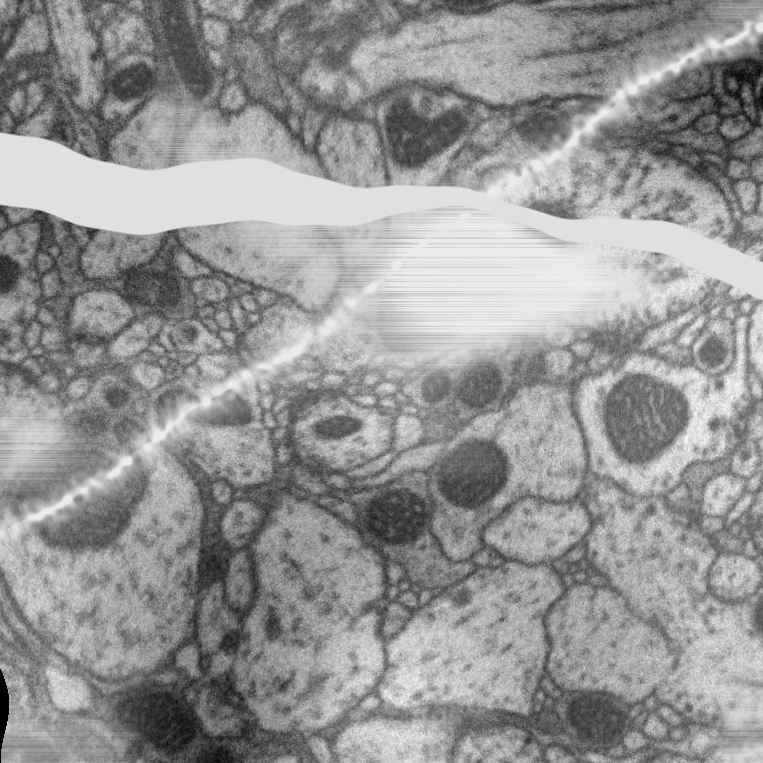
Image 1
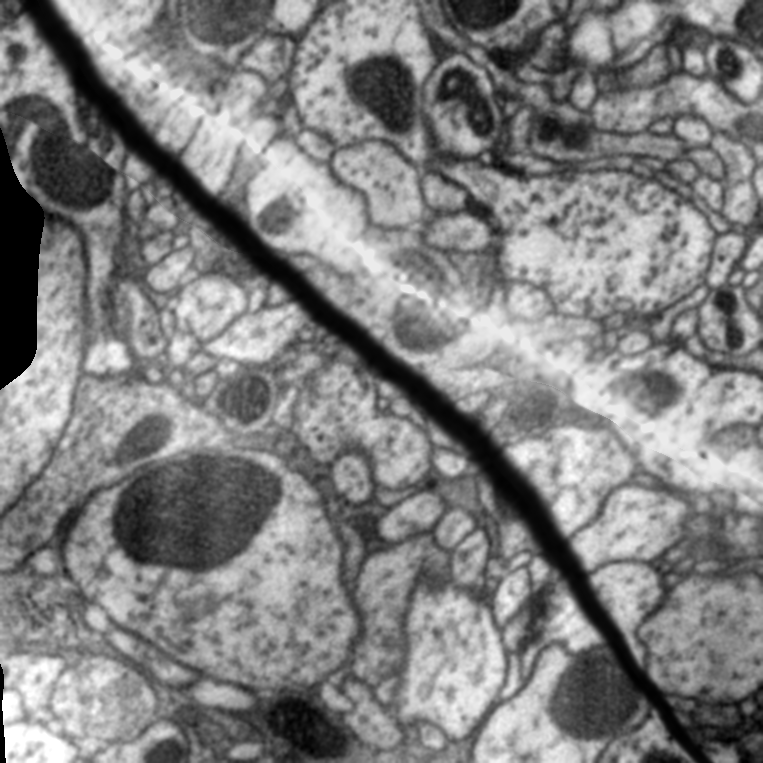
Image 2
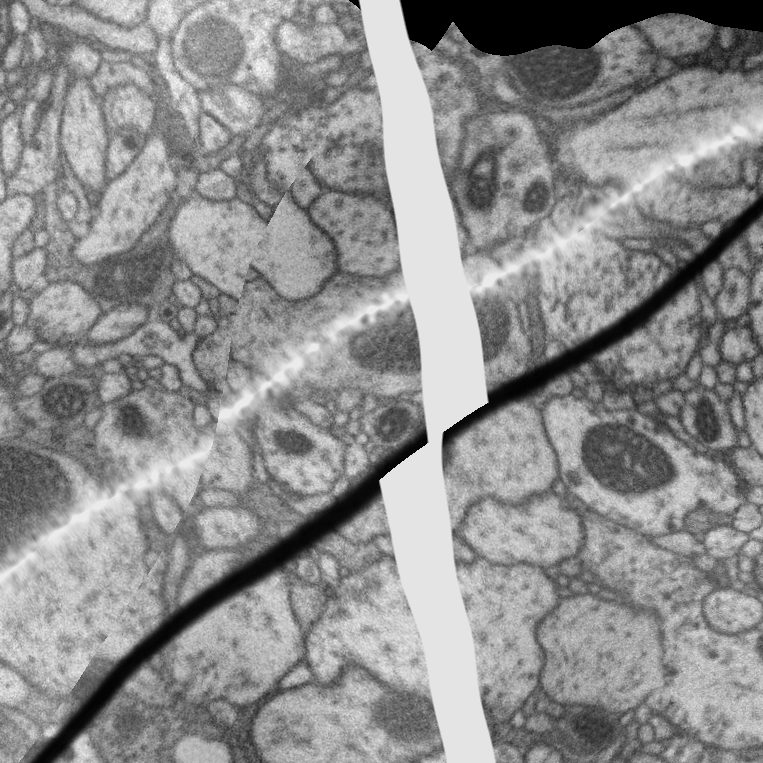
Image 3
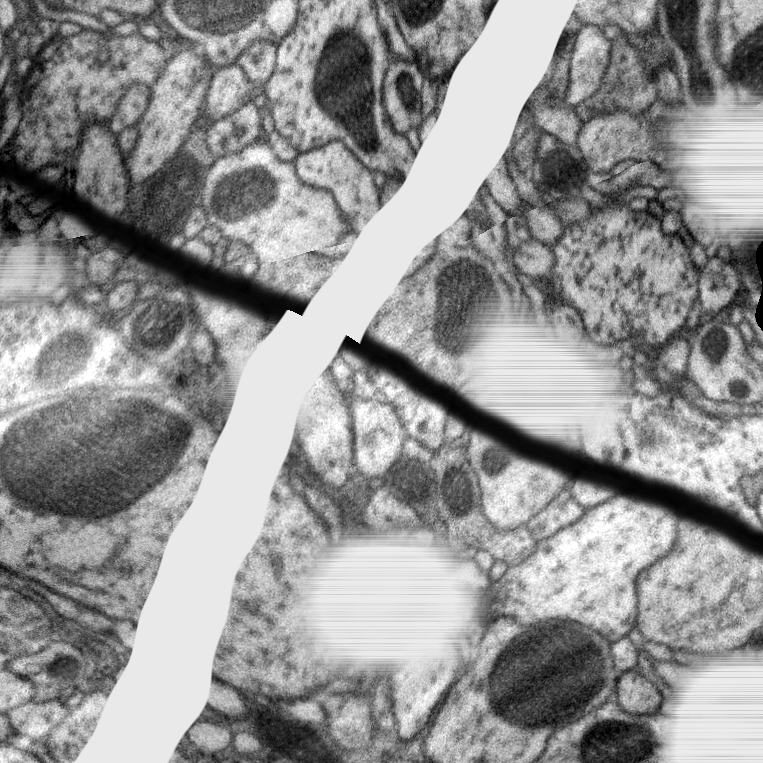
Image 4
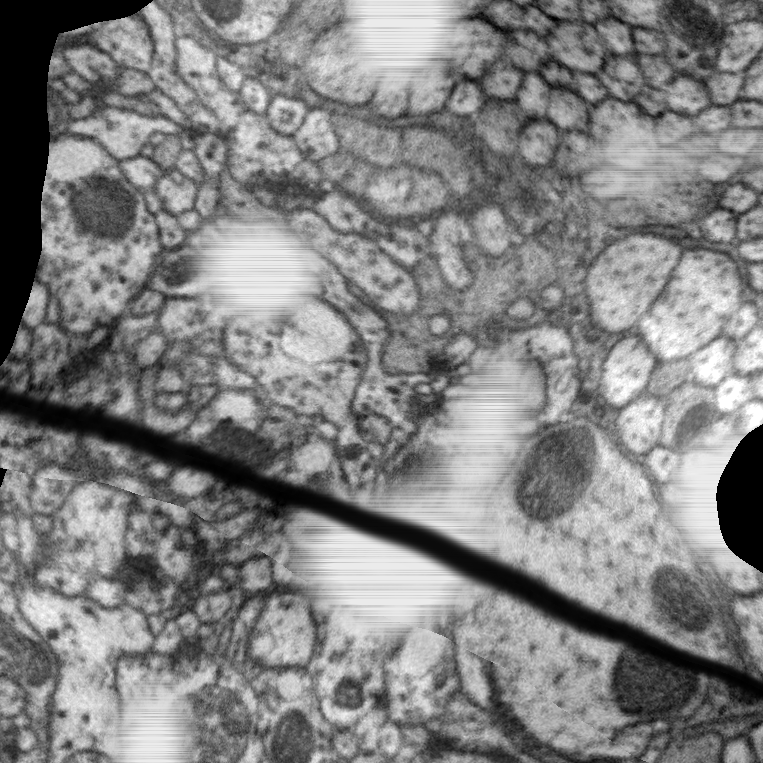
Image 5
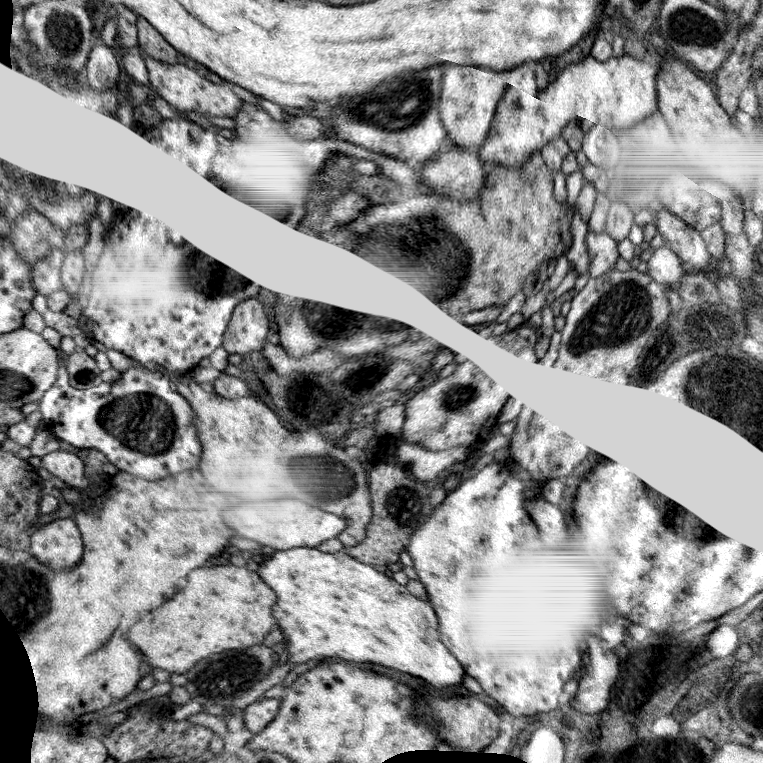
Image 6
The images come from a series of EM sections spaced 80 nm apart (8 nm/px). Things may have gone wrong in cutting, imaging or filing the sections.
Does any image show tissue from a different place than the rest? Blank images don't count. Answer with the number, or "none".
5

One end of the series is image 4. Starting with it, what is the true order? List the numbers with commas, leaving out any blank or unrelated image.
4, 2, 3, 1, 6

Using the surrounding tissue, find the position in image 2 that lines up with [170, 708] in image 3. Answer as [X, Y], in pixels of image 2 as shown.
[380, 745]

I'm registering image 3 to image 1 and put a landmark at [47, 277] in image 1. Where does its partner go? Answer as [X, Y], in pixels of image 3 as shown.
[21, 265]

